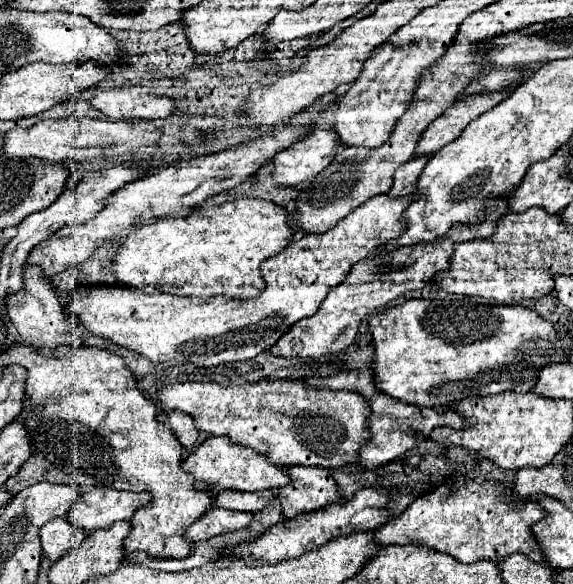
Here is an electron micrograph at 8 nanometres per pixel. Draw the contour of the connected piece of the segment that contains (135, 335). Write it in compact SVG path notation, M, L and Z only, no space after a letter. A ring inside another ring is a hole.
M386 194L374 196L372 200L364 202L354 212L350 212L346 218L342 218L342 222L338 222L326 234L312 234L312 236L294 240L280 254L262 262L260 270L262 270L262 280L266 288L258 298L228 300L224 296L214 296L214 298L200 300L200 298L170 296L162 292L146 294L142 290L128 288L128 286L90 286L90 288L78 288L76 296L72 298L72 306L80 316L80 322L84 324L84 328L88 328L94 336L106 338L126 350L142 354L154 364L178 360L178 362L192 362L198 368L206 368L206 366L252 360L260 352L274 346L280 340L280 336L290 330L292 324L296 324L302 318L314 316L322 300L326 298L326 294L330 292L330 288L340 284L354 264L376 254L376 248L380 248L382 244L388 244L390 240L400 238L404 232L402 216L412 200L414 196L404 196L404 198L388 198Z

